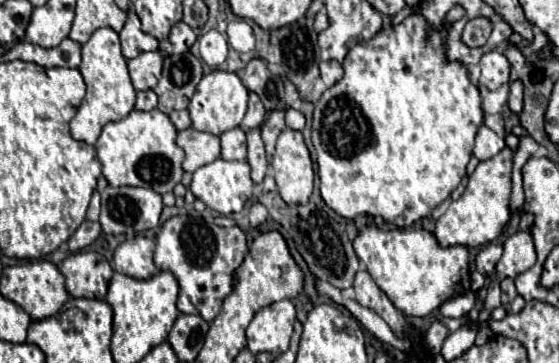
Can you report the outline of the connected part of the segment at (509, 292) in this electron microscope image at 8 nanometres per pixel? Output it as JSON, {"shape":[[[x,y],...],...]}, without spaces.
{"shape":[[[509,277],[501,281],[501,291],[503,291],[503,295],[501,295],[501,303],[503,303],[503,305],[509,305],[509,303],[517,297],[515,283],[513,283],[513,279],[509,279]]]}

